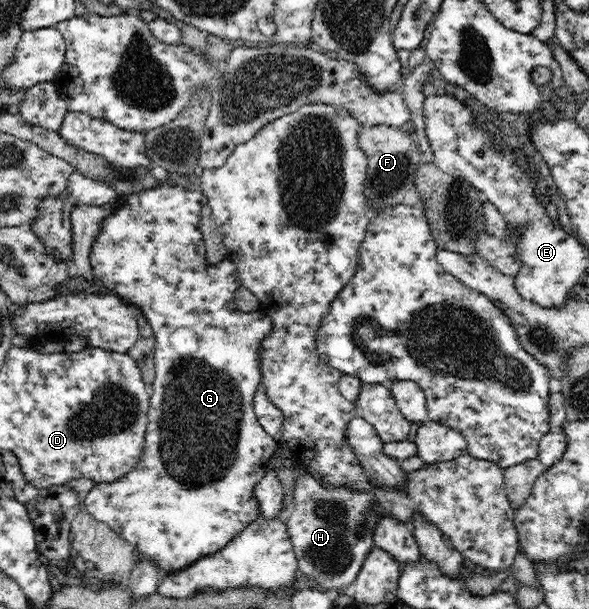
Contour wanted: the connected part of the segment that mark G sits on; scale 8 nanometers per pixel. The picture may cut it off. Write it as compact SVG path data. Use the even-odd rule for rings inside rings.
M161 184L159 188L147 189L139 194L119 195L113 204L117 204L117 212L107 216L100 224L101 232L98 234L91 247L90 263L94 278L104 283L111 289L111 294L117 294L123 301L129 299L131 303L137 303L137 307L143 309L145 317L151 322L156 335L155 356L151 362L156 370L154 381L151 384L150 407L148 410L148 428L145 433L144 451L133 471L122 475L113 482L99 482L86 495L83 504L91 516L99 522L108 524L117 534L120 534L129 544L132 544L143 561L153 563L159 570L167 574L177 574L195 565L201 558L219 552L228 545L248 524L257 520L261 514L261 503L255 495L255 486L259 484L267 470L267 462L270 461L277 441L268 434L268 431L260 425L259 418L254 410L254 396L257 387L263 380L261 371L261 356L264 350L263 342L269 333L275 330L273 319L269 318L265 311L241 312L234 303L234 292L242 285L240 274L233 261L227 259L209 264L205 258L205 243L199 229L201 209L207 204L208 198L198 189L191 191L183 189L179 185Z

